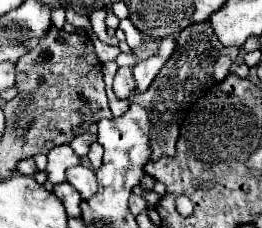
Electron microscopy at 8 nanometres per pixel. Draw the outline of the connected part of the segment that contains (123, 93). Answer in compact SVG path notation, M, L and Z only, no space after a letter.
M118 68L116 76L114 76L114 94L120 100L126 100L126 98L130 98L130 92L134 92L132 68Z

